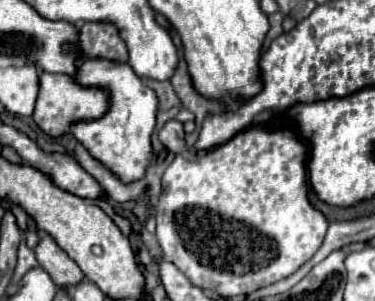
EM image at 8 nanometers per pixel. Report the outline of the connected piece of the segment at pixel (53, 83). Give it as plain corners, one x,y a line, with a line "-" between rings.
39,73
39,97
33,111
33,121
49,137
63,137
71,125
79,121
95,121
109,109
109,93
103,87
85,87
75,81
69,73

